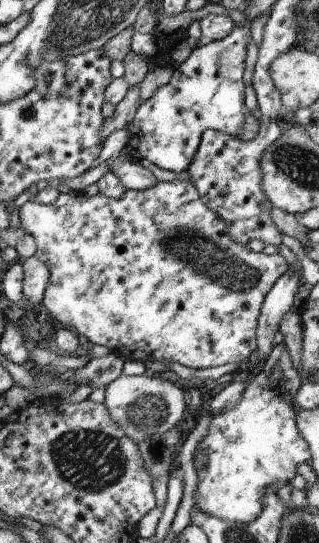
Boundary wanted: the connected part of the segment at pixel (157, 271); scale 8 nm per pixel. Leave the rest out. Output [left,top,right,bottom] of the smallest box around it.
[19,180,288,369]

